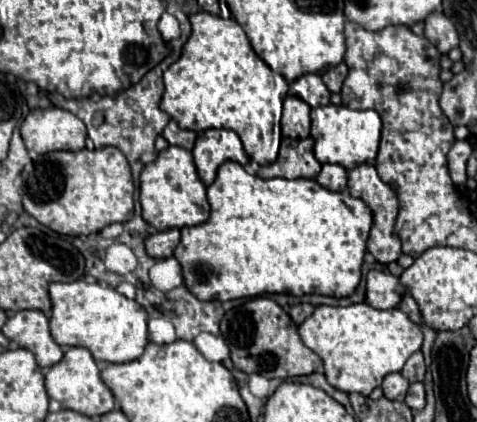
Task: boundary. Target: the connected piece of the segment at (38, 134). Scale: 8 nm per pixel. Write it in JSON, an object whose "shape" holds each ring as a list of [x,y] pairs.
{"shape":[[[48,107],[32,109],[20,127],[28,149],[36,153],[50,151],[82,151],[86,141],[86,125],[70,111]]]}

